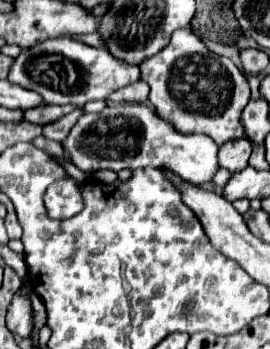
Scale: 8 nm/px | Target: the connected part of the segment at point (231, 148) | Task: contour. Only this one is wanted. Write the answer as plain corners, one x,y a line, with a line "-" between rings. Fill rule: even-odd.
241,137
241,139
231,139
219,147
219,165
229,169
231,173
241,171
247,167
247,161
251,157
251,143

